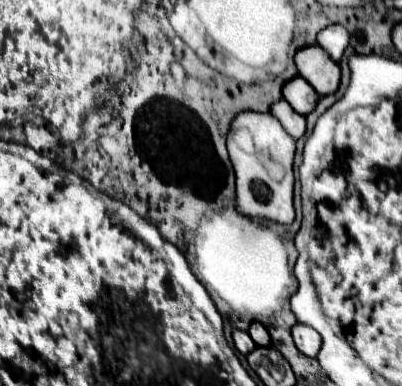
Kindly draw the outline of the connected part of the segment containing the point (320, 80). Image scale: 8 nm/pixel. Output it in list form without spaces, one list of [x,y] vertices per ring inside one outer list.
[[[306,46],[294,56],[300,76],[320,94],[334,94],[340,84],[340,66],[330,58],[326,50],[316,46]]]

